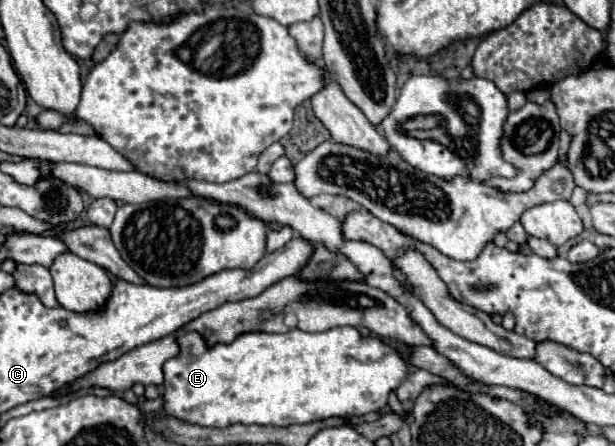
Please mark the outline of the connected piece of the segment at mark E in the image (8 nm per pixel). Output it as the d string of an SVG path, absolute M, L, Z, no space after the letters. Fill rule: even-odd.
M353 326L343 328L331 328L325 332L303 332L303 330L289 330L285 334L267 334L267 332L251 332L241 334L231 344L217 344L215 348L207 348L203 338L197 332L187 332L179 338L181 354L177 358L171 358L165 366L165 410L185 422L199 424L199 426L213 426L213 428L227 428L231 424L261 424L261 426L291 426L291 424L307 424L315 420L325 420L331 416L363 416L367 412L381 412L387 406L389 392L397 390L399 384L409 376L409 362L401 352L397 352L393 346L385 344L381 338L363 336Z

